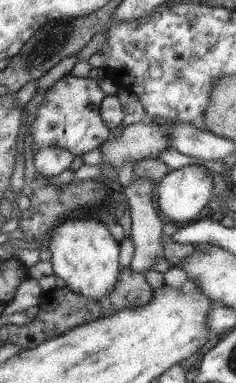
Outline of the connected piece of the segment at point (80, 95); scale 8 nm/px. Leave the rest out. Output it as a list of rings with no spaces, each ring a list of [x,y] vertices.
[[[66,75],[58,79],[46,93],[42,103],[36,109],[36,119],[30,134],[34,141],[33,152],[38,148],[58,146],[80,156],[91,149],[99,147],[111,137],[107,126],[99,115],[99,106],[105,98],[95,80]]]

